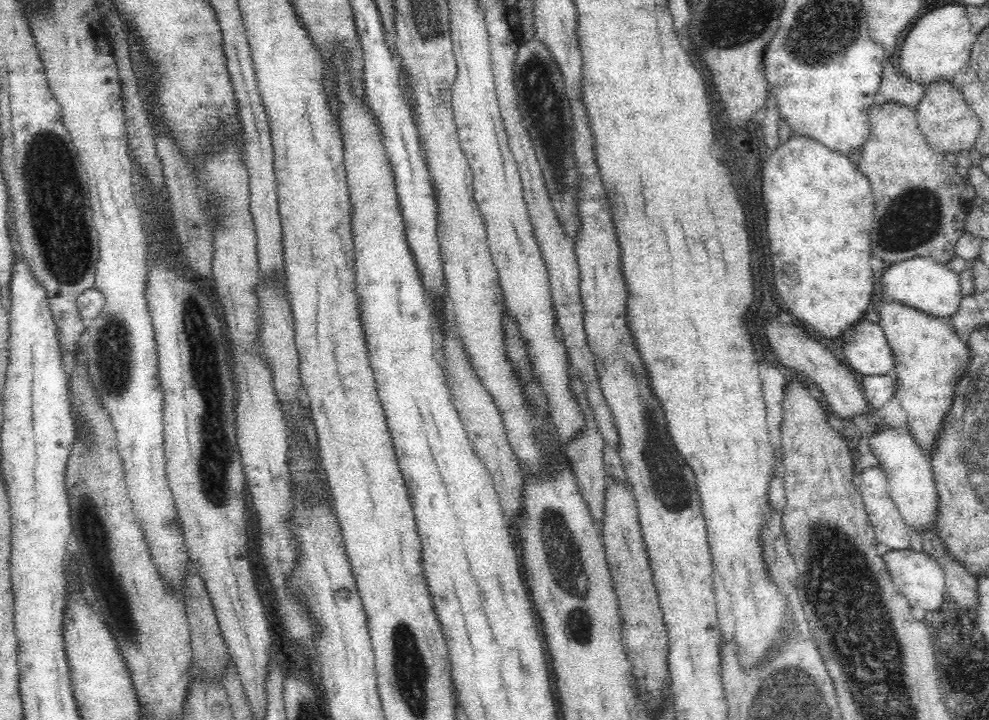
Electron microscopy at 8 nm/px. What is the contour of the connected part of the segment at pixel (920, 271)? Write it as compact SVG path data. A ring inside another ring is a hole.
M918 256L890 265L882 276L882 290L886 297L932 316L948 319L952 314L956 314L958 302L962 298L957 275L931 257Z

